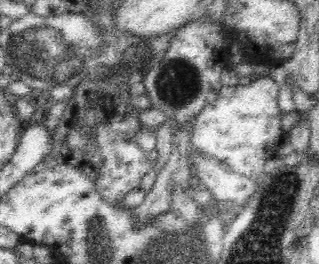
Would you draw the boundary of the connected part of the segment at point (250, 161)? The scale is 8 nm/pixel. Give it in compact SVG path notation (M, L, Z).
M260 77L247 85L223 86L216 100L209 102L194 120L190 153L199 152L203 157L222 162L232 171L250 179L258 180L263 177L267 159L276 155L276 150L285 136L280 128L283 115L278 109L277 94L278 84L272 77Z

